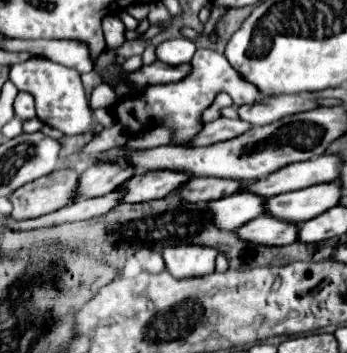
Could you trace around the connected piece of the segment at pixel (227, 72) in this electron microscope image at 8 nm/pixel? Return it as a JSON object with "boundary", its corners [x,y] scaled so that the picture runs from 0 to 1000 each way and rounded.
{"boundary":[[[571,139],[553,161],[553,207],[542,207],[524,229],[473,235],[473,241],[427,241],[415,258],[340,280],[323,303],[329,331],[363,365],[369,382],[398,382],[415,365],[461,348],[467,360],[496,365],[496,405],[553,399],[582,371],[582,314],[617,286],[628,263],[657,263],[680,303],[703,292],[732,292],[755,275],[738,241],[709,229],[657,167],[617,139]]]}

